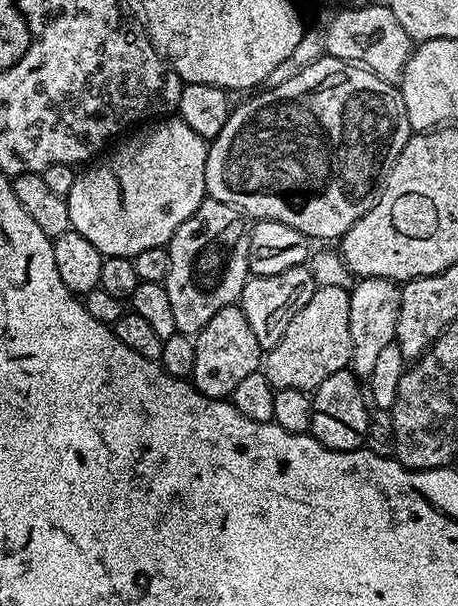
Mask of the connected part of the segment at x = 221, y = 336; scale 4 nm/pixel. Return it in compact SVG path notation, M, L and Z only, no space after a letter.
M241 305L220 308L208 324L194 338L196 348L196 364L192 381L194 387L209 398L229 399L230 394L247 376L259 373L264 362L264 351L256 344L256 335L244 317Z

